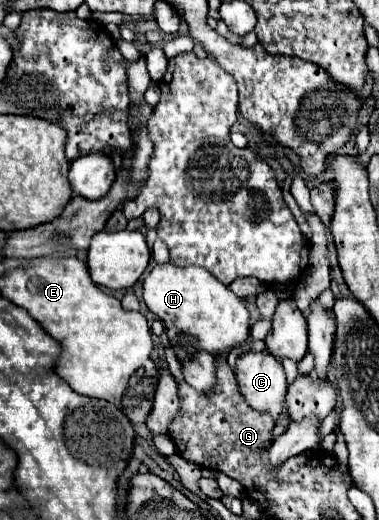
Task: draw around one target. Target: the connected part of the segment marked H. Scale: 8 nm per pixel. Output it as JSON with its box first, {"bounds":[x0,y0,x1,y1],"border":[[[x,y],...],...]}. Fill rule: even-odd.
{"bounds":[142,263,250,363],"border":[[[172,263],[156,265],[144,279],[142,297],[146,307],[164,323],[168,347],[176,353],[180,363],[188,361],[188,357],[194,357],[198,351],[224,355],[246,343],[250,335],[250,313],[244,299],[234,295],[202,267],[176,267]]]}

